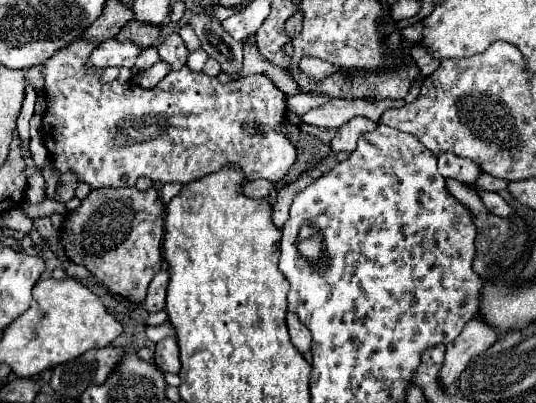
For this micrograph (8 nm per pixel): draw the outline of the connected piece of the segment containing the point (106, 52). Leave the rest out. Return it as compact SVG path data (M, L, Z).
M109 39L103 41L95 51L93 57L89 57L89 67L93 69L105 69L105 67L133 67L137 55L141 53L141 45L133 41L117 41Z

